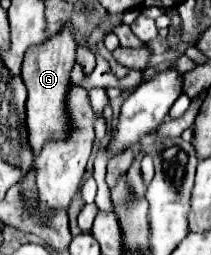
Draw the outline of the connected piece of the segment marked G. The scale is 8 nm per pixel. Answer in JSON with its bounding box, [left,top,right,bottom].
[21,26,77,154]

